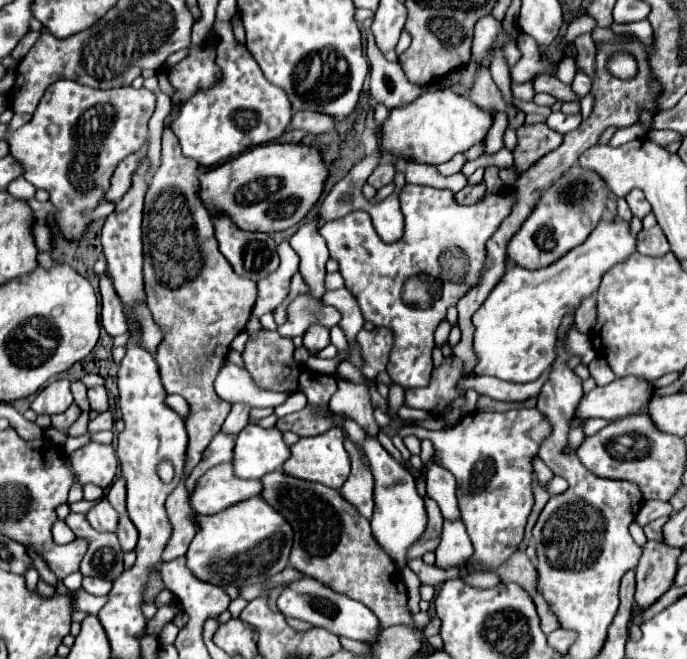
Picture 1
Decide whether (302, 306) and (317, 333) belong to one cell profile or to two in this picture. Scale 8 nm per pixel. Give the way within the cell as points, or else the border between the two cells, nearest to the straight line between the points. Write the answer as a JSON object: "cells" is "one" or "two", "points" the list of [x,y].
{"cells":"two","points":[[302,336],[314,322],[322,323],[323,325],[326,325],[330,328]]}

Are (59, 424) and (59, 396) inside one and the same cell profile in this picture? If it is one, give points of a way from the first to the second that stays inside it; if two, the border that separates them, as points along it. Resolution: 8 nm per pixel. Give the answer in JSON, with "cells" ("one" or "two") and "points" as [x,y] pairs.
{"cells":"two","points":[[50,416],[55,416],[64,413],[65,411],[67,411],[67,409],[69,409],[69,407],[74,402]]}

